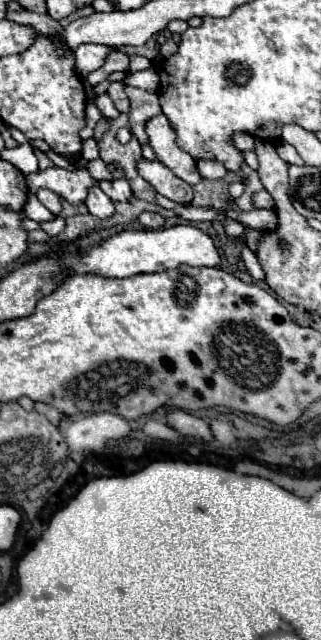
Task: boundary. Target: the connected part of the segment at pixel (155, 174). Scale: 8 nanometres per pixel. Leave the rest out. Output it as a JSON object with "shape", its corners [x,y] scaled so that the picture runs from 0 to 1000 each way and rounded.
{"shape":[[[436,247],[436,250],[424,253],[424,266],[430,266],[430,272],[436,272],[467,291],[480,291],[486,300],[498,300],[505,306],[530,309],[536,316],[586,319],[586,316],[598,313],[598,291],[579,288],[573,281],[561,281],[561,278],[555,278],[542,269],[530,269],[530,263],[517,263],[505,253]]]}

